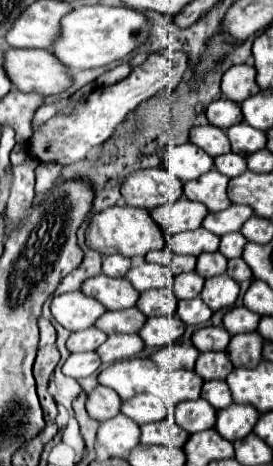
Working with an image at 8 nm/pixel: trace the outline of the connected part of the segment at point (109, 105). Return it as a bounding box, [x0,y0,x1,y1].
[30,49,188,165]

